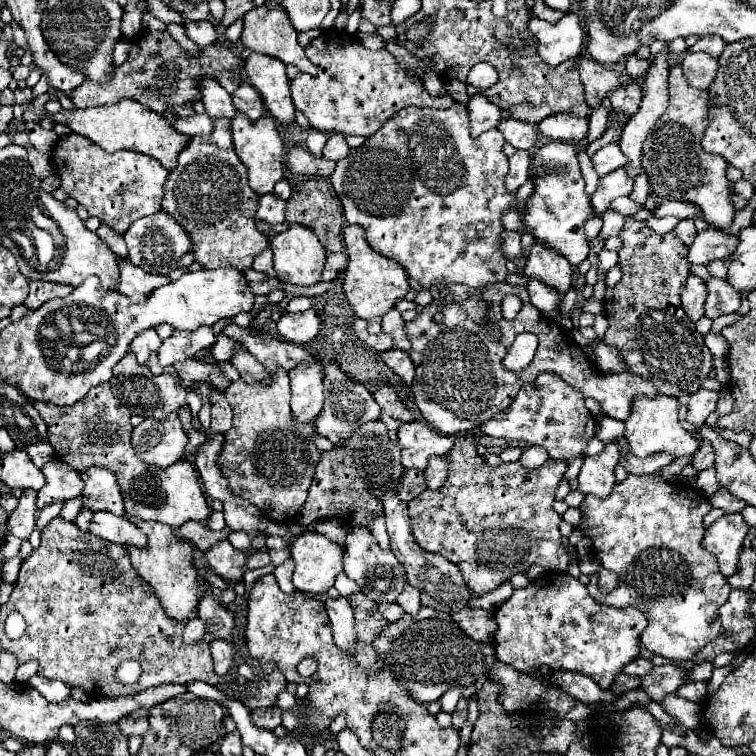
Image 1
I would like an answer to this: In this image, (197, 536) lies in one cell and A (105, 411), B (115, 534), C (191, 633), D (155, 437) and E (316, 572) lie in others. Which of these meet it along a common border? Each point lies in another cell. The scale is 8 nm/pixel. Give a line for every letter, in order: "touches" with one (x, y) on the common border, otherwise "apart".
A: touches (190, 521)
B: apart
C: apart
D: apart
E: apart

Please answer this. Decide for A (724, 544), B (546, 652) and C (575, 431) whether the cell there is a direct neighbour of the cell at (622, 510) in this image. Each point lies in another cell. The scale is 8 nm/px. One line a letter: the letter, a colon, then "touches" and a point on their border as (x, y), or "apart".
A: touches (712, 554)
B: touches (621, 607)
C: apart

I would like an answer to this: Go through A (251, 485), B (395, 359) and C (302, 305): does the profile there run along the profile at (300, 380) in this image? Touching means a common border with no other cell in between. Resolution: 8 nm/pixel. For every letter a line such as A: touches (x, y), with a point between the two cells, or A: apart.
A: touches (290, 407)
B: apart
C: apart

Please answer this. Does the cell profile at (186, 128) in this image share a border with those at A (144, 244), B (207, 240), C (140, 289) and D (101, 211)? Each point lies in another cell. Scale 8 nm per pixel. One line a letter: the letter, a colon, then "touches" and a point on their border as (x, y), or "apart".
A: apart
B: touches (204, 136)
C: apart
D: apart

